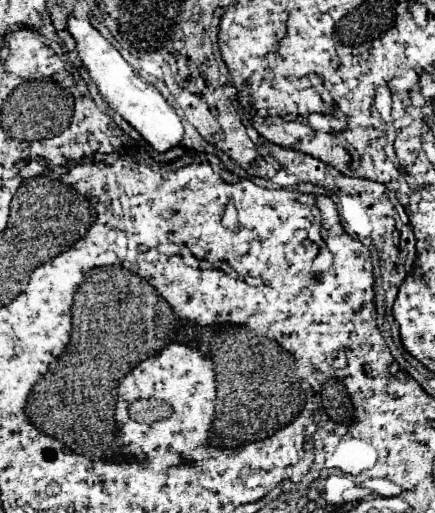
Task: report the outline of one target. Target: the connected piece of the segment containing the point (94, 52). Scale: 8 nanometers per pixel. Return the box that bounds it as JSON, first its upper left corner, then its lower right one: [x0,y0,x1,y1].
[68,16,184,152]

